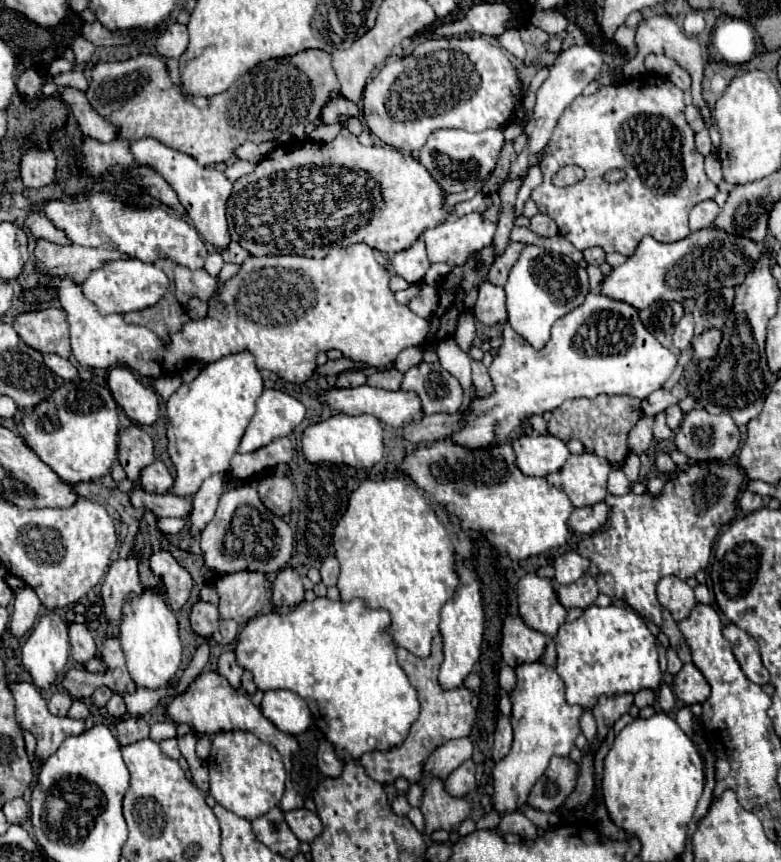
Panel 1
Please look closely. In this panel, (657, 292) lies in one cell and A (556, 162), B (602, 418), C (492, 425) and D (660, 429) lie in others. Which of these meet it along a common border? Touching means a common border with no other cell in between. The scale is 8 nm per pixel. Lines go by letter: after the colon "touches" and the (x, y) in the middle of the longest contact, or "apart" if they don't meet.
A: touches (657, 240)
B: apart
C: touches (620, 300)
D: apart

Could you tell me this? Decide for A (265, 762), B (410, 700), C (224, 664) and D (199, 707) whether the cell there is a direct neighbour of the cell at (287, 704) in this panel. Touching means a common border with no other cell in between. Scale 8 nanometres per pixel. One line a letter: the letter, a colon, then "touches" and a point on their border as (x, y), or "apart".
A: apart
B: touches (300, 697)
C: apart
D: touches (274, 724)

